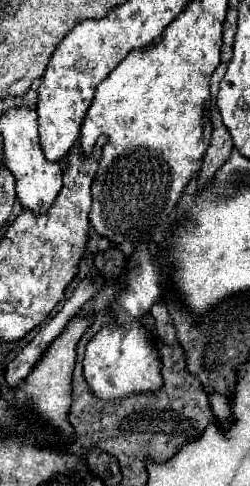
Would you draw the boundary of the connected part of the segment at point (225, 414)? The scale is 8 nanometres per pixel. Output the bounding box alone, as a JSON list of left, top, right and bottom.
[208,394,232,422]

